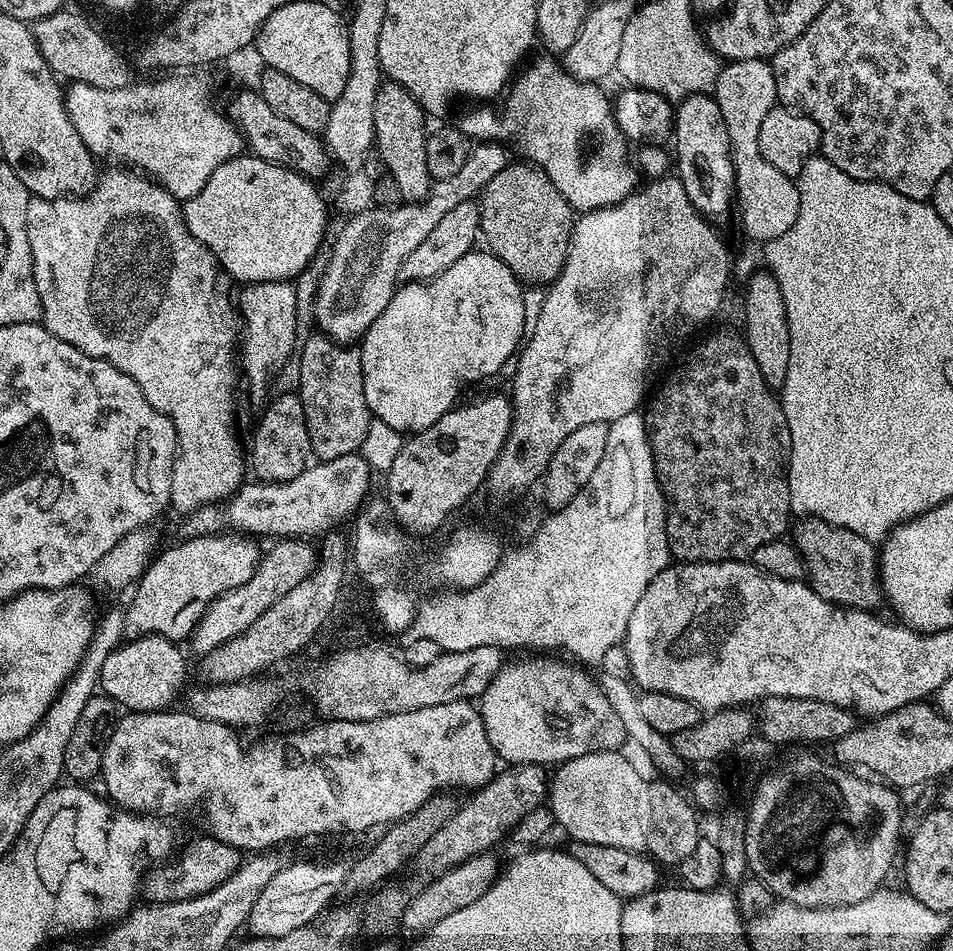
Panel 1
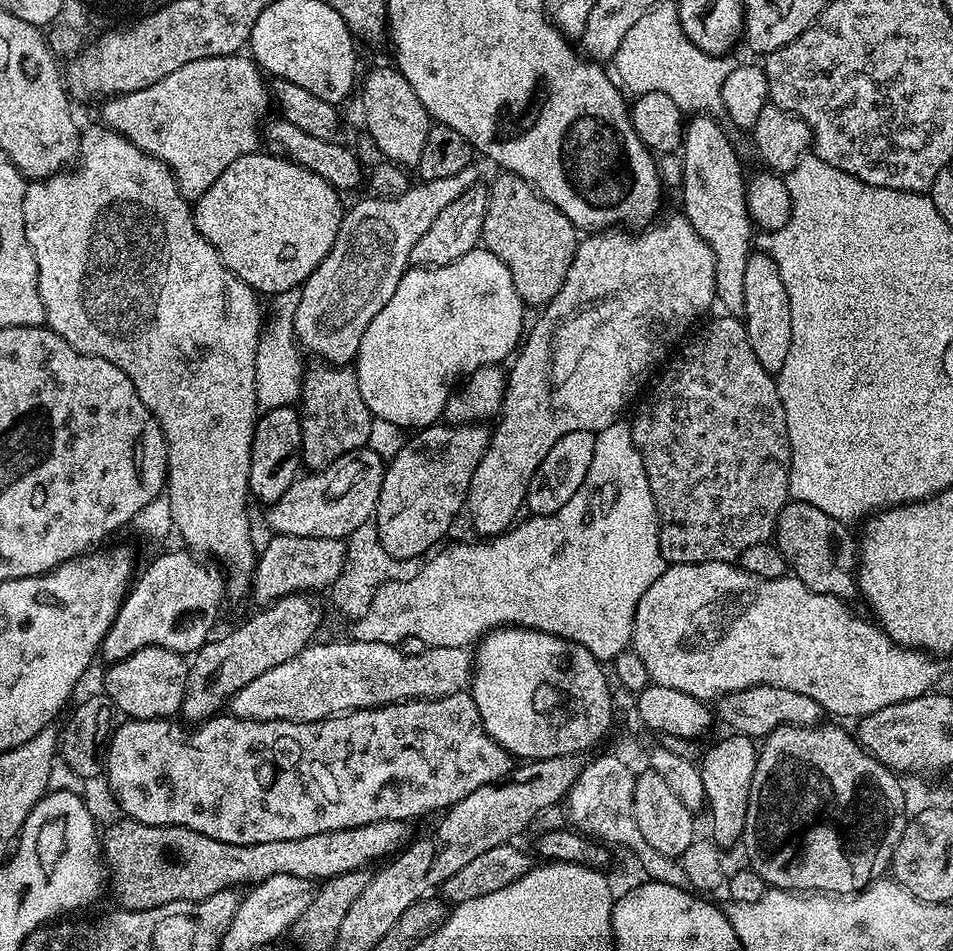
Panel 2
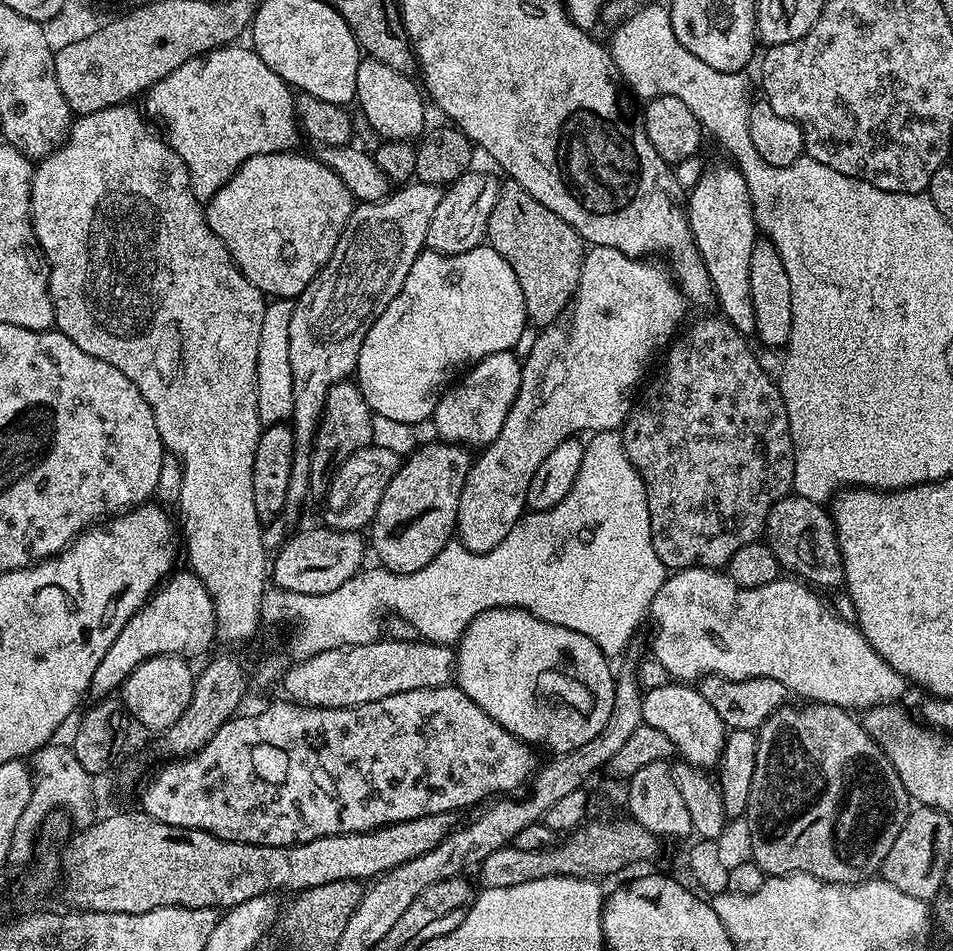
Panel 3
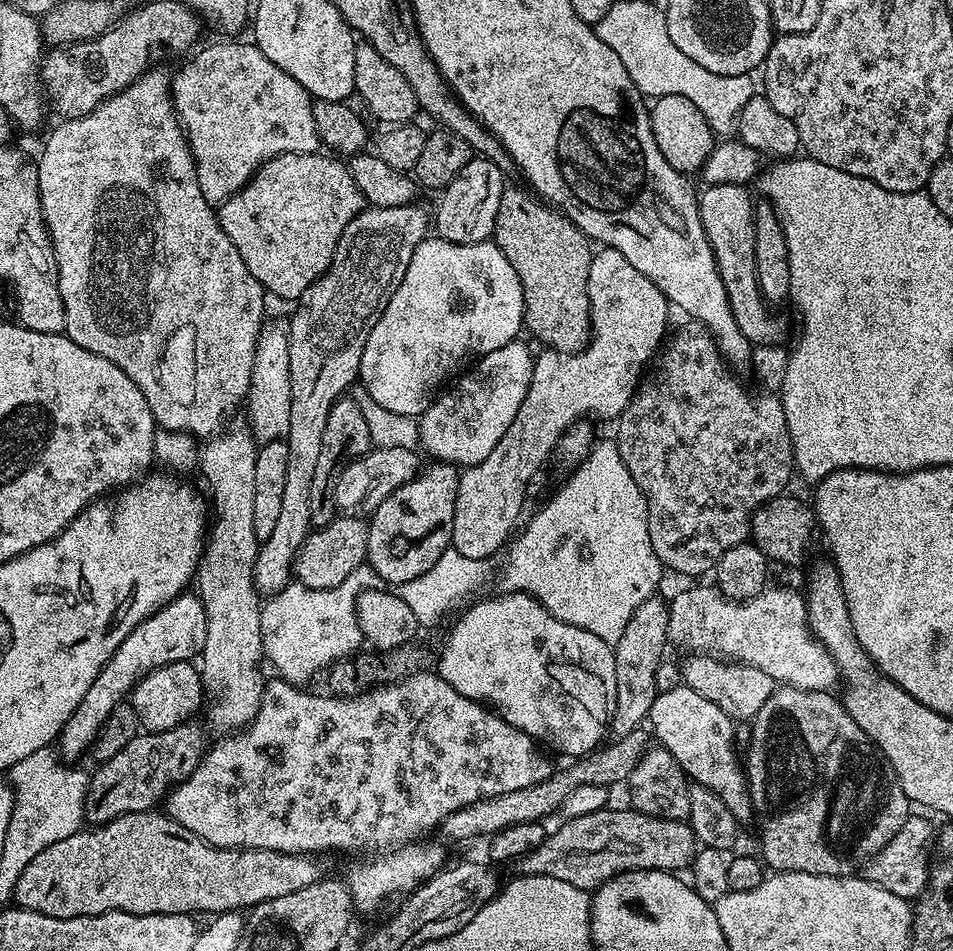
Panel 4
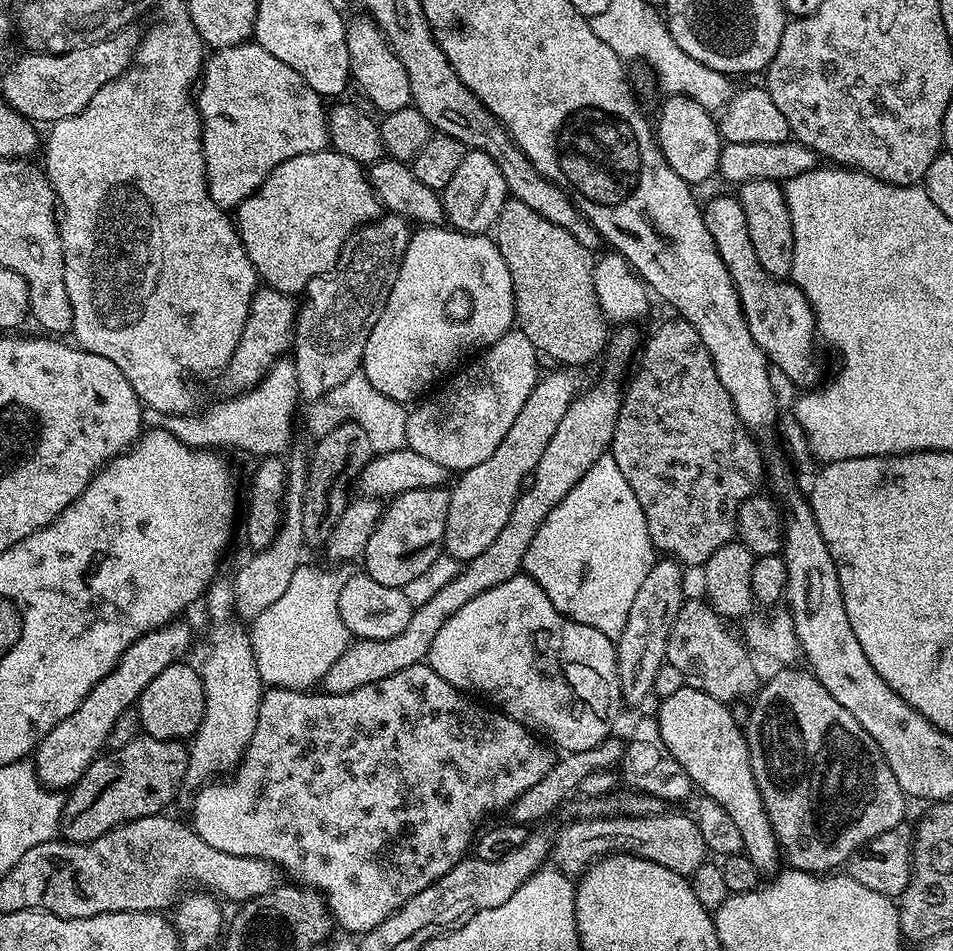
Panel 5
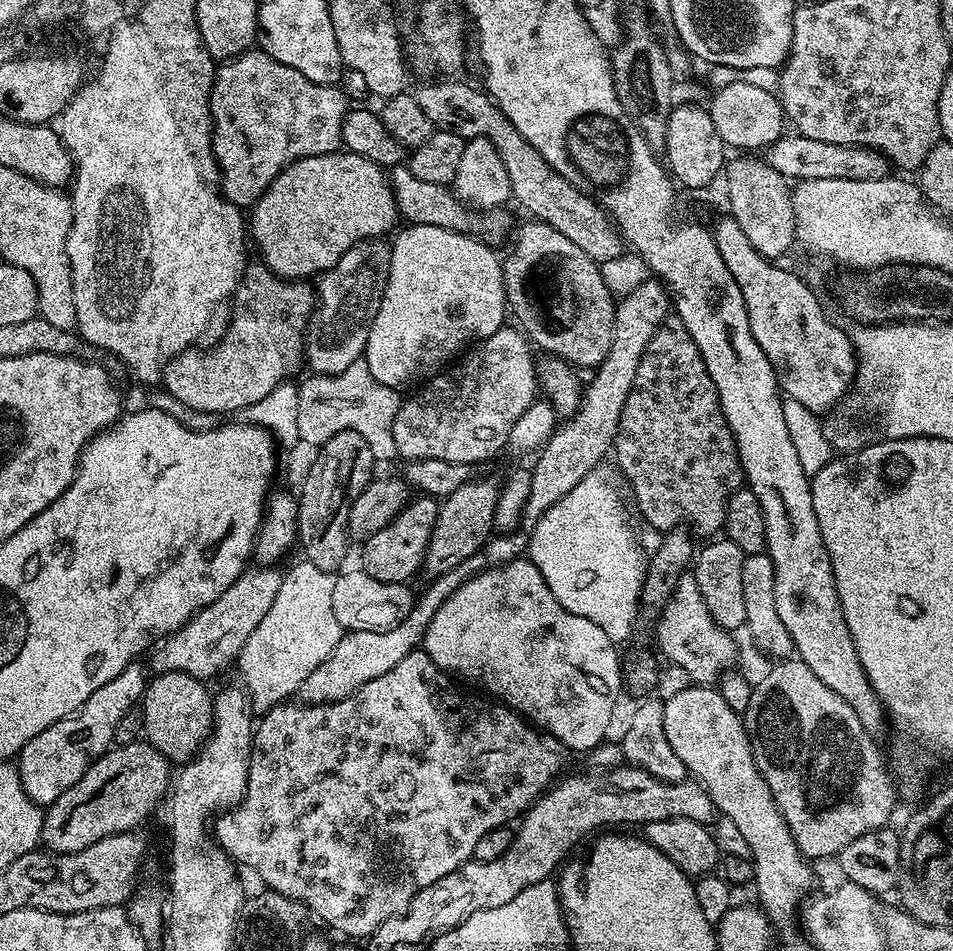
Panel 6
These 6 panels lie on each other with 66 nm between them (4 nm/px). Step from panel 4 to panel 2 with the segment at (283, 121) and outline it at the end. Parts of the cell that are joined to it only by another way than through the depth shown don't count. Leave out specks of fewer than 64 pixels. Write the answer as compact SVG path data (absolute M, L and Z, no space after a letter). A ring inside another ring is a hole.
M237 54L186 62L186 66L174 70L174 74L166 74L162 82L154 82L154 86L105 99L101 104L104 104L100 108L103 127L122 133L127 140L134 142L134 146L161 160L174 174L184 199L195 202L210 190L210 186L214 186L214 178L218 178L234 158L242 158L261 147L262 125L268 104L270 108L270 88L256 61Z

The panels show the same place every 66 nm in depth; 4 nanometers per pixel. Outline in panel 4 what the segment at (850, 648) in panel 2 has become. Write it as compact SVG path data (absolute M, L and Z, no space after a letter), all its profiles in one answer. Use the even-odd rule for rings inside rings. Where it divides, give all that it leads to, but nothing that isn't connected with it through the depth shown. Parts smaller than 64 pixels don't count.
M700 584L677 594L668 604L668 642L674 649L685 648L688 654L711 654L729 662L758 666L758 670L770 674L777 685L815 692L827 692L838 684L836 663L828 651L808 629L805 597L788 588L769 586L749 600L731 600L721 594L719 588Z

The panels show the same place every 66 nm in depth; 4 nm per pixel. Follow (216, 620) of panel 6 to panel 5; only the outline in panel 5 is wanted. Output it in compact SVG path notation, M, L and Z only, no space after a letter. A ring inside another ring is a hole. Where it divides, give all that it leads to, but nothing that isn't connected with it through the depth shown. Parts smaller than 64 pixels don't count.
M293 451L287 457L288 481L284 491L284 517L280 523L278 534L269 548L261 552L252 552L249 560L241 566L234 575L232 589L236 595L236 616L241 621L251 622L255 620L262 610L267 610L273 602L282 598L286 586L290 586L290 578L294 578L294 570L305 563L304 548L308 544L306 530L302 526L302 508L306 498L306 486L308 485L309 457L302 453Z

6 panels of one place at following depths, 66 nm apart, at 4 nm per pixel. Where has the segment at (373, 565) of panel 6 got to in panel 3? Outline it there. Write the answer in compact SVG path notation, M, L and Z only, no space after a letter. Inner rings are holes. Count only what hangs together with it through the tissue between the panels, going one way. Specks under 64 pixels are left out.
M421 443L403 457L371 522L371 551L373 548L380 559L377 561L392 572L410 574L422 570L453 539L462 486L466 486L466 474L470 474L474 456L465 445L435 443Z

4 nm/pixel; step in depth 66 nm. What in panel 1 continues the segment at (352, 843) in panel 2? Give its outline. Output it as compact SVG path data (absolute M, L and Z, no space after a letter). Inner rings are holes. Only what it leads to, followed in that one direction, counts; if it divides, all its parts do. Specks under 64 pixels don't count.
M211 834L203 835L197 840L190 841L181 852L179 849L167 862L156 866L161 868L153 867L145 875L142 881L142 892L145 897L149 896L147 898L149 901L169 904L171 900L189 900L201 896L222 886L222 882L226 882L226 878L230 878L230 874L234 874L234 870L240 868L242 853L239 848L230 846Z

